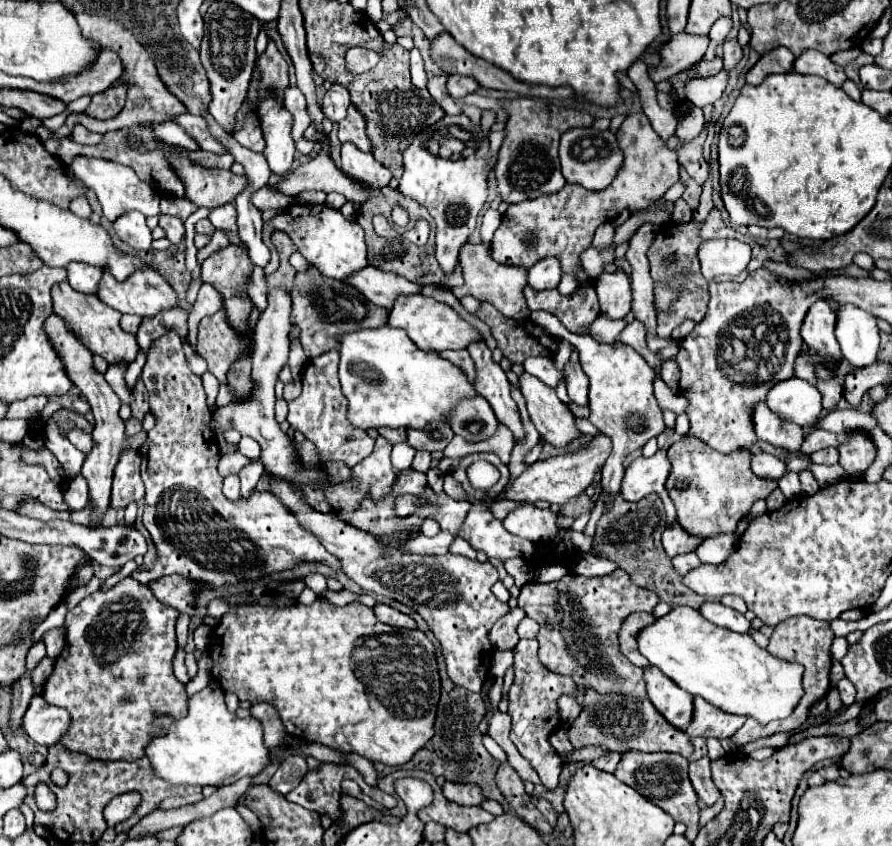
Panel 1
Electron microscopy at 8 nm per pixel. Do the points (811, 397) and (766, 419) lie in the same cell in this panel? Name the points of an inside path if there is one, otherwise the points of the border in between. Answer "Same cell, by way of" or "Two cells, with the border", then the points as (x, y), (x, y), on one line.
Two cells, with the border (765, 400), (770, 410), (775, 412), (780, 418), (798, 424), (798, 426), (805, 429)

